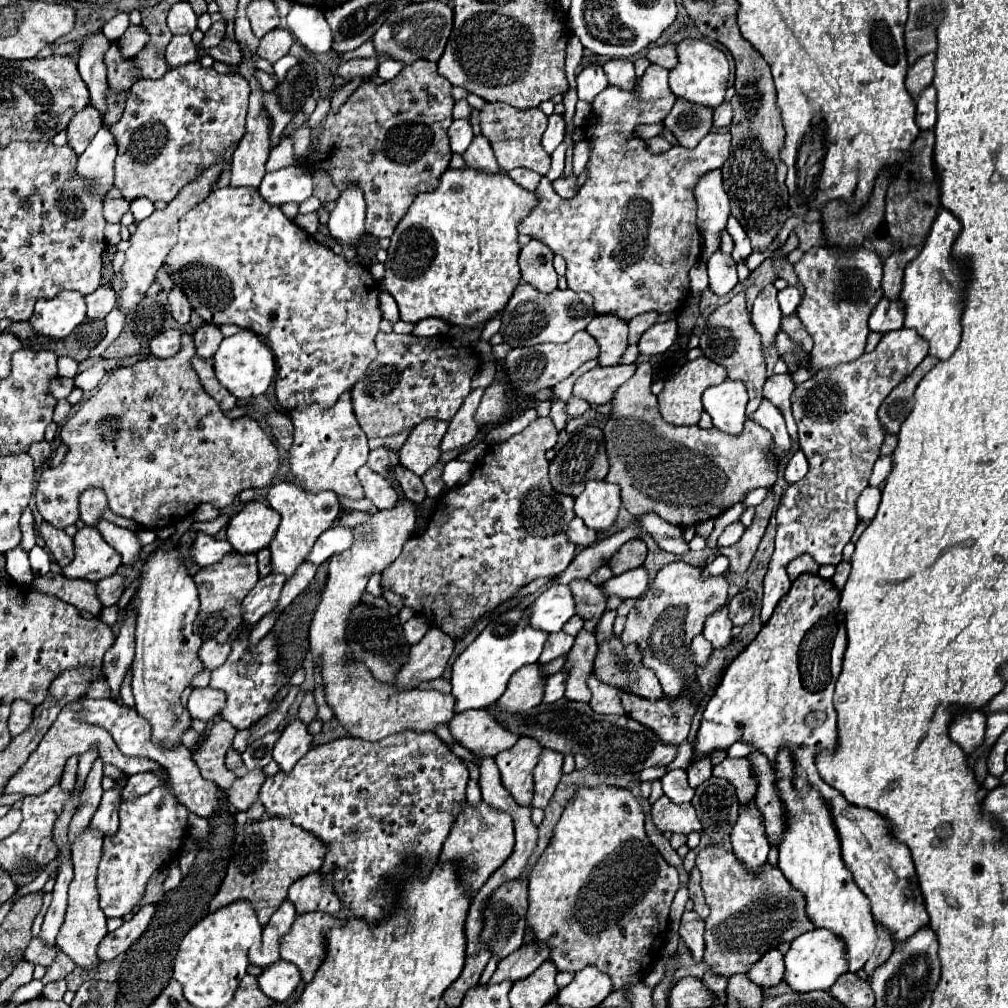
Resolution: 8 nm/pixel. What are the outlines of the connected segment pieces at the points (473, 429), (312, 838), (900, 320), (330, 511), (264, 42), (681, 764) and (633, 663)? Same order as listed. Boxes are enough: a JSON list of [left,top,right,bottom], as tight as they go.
[[440,389,484,451],[210,817,328,925],[870,299,904,333],[268,481,340,577],[256,29,294,63],[668,741,694,769],[594,635,662,701]]

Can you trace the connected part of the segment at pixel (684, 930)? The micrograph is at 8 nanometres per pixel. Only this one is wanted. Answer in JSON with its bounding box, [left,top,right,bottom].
[680,911,704,963]

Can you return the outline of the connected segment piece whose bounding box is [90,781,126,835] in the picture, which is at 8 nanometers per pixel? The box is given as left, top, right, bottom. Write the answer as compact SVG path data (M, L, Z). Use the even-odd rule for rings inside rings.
M118 781L110 791L104 791L102 803L96 809L90 827L100 829L104 835L114 835L118 829L118 805L120 805L120 795L124 789L126 781Z

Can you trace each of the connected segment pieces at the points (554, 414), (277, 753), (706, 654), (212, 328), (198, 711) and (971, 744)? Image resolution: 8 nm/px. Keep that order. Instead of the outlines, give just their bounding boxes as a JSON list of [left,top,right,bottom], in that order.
[[550,401,566,431],[274,719,314,773],[692,635,714,667],[194,325,224,359],[188,687,226,723],[950,711,986,755]]

